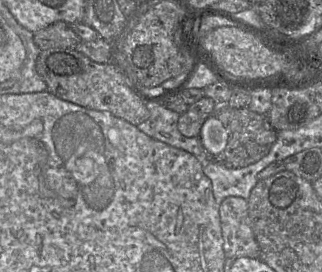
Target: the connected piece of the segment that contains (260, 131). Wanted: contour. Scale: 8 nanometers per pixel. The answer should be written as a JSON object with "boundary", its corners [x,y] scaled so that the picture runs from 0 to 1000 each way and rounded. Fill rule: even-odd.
{"boundary":[[[708,386],[674,390],[668,419],[708,485],[708,522],[699,548],[680,566],[643,559],[643,588],[652,599],[683,603],[711,621],[748,621],[783,607],[842,551],[860,511],[860,478],[845,463],[829,419],[804,419],[773,401],[724,397]]]}

